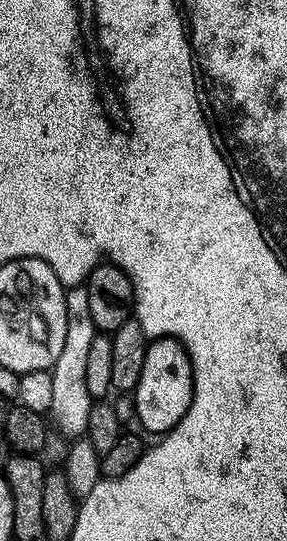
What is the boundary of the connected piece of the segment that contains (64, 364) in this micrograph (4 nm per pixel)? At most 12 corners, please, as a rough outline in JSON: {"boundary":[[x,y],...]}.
{"boundary":[[84,285],[66,293],[67,340],[51,362],[51,422],[85,434],[87,356],[99,331]]}

